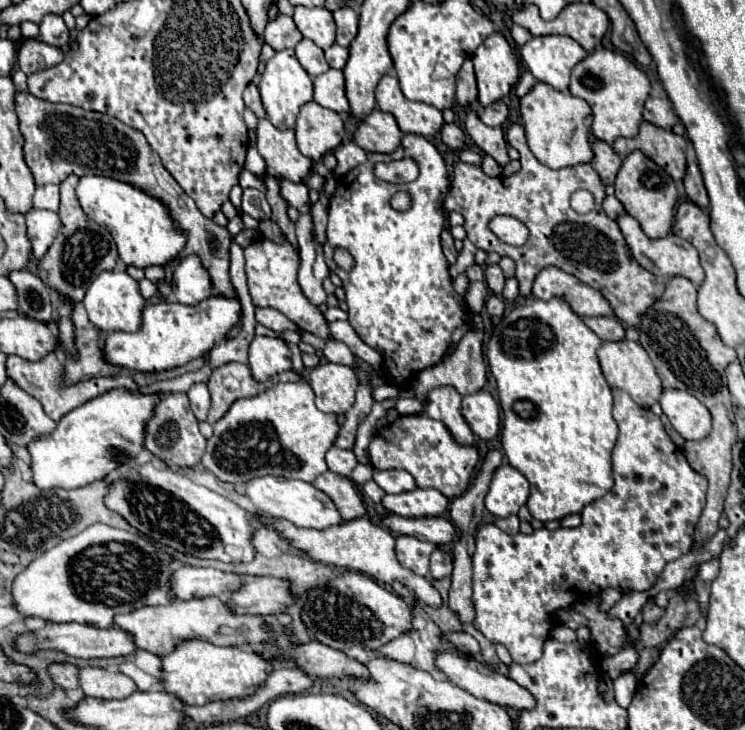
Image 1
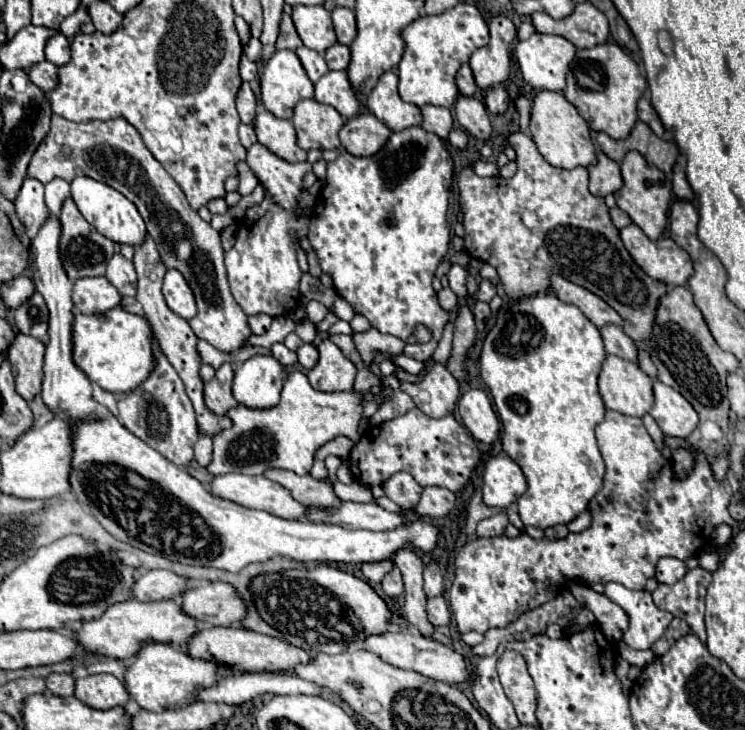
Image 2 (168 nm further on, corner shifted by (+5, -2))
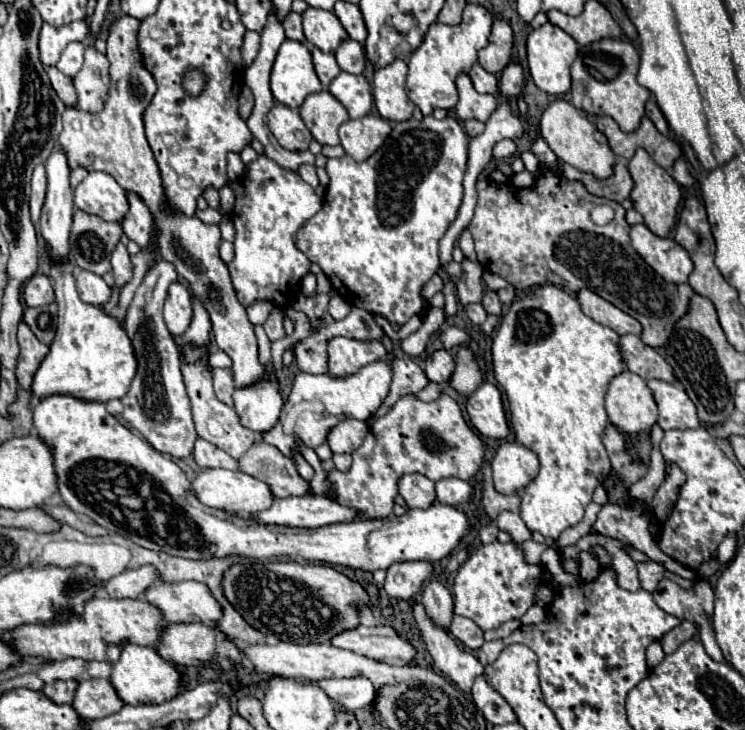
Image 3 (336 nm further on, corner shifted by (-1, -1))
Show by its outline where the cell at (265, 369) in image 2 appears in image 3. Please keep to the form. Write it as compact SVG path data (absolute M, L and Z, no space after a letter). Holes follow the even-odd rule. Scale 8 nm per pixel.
M266 372L250 386L234 390L234 410L238 412L240 422L254 432L270 430L278 422L282 404L280 382L272 372Z

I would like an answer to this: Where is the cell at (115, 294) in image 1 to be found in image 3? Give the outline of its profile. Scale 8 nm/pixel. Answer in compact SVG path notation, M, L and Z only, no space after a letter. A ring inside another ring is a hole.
M86 270L78 272L76 288L78 288L78 294L80 294L82 302L96 304L96 306L106 304L112 296L112 288L102 280L102 276L96 276L96 274L86 272Z

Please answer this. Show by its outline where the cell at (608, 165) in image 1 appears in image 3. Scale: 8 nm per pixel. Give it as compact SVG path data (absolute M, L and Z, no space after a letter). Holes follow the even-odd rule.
M616 162L614 164L614 172L610 178L594 178L592 174L588 172L582 172L570 164L562 164L562 174L564 178L568 180L582 180L586 190L594 196L604 196L604 198L610 198L614 202L622 202L630 196L630 190L634 186L632 182L632 176L628 172L628 168L622 164L622 162Z

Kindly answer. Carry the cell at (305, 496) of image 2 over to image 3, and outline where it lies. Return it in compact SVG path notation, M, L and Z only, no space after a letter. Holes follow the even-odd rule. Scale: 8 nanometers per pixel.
M262 440L240 458L240 470L266 482L276 498L310 494L310 482L298 474L296 464Z

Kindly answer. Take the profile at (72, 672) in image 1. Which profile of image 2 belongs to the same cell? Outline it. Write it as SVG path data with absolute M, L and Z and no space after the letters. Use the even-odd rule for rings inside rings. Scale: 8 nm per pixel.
M52 673L46 677L46 687L58 697L74 695L74 679L68 673Z

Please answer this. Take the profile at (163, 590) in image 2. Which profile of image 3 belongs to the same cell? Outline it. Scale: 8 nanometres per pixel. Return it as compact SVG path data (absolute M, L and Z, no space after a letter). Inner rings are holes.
M142 566L136 570L126 570L124 574L108 580L106 592L112 598L142 598L142 590L156 580L160 580L158 570L154 570L154 566Z

